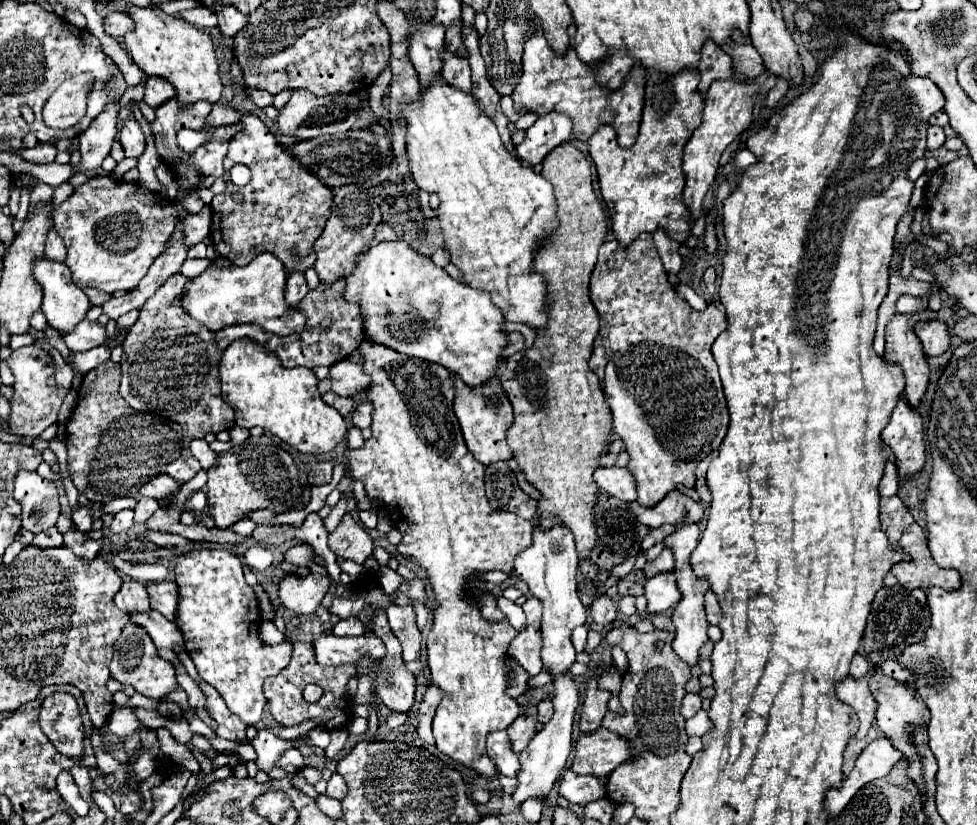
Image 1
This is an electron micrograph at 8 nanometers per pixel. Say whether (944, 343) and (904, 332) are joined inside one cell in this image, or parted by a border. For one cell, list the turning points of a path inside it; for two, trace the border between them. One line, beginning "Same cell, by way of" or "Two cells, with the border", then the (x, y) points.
Two cells, with the border (927, 357), (924, 354), (923, 344), (920, 342), (918, 336), (916, 336), (915, 327), (918, 322), (936, 319)

